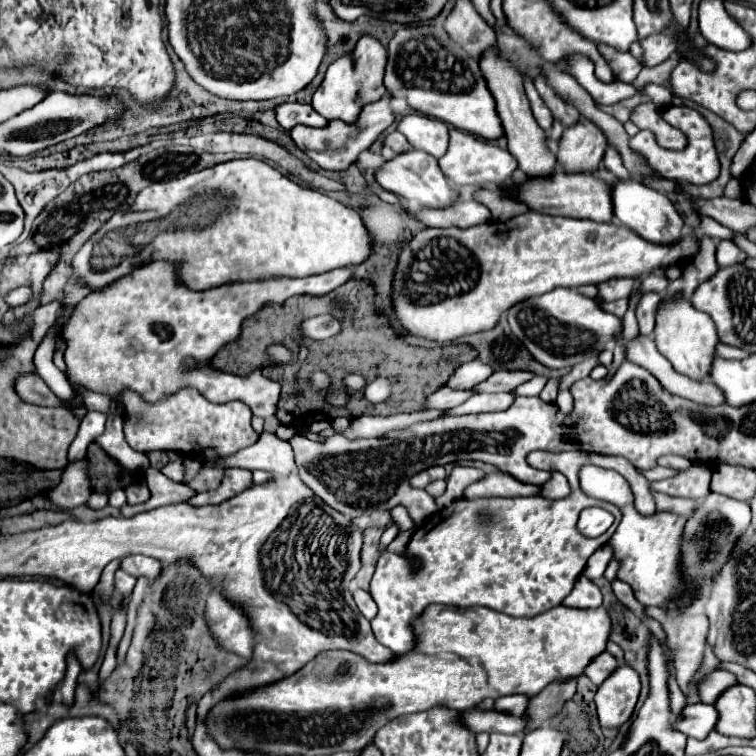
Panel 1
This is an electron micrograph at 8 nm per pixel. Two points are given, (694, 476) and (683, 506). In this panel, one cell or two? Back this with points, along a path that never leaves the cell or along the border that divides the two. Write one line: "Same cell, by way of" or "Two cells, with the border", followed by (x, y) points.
Two cells, with the border (650, 488), (653, 488), (655, 491), (658, 491), (659, 493), (670, 495), (671, 497), (682, 497), (685, 499), (698, 500)

